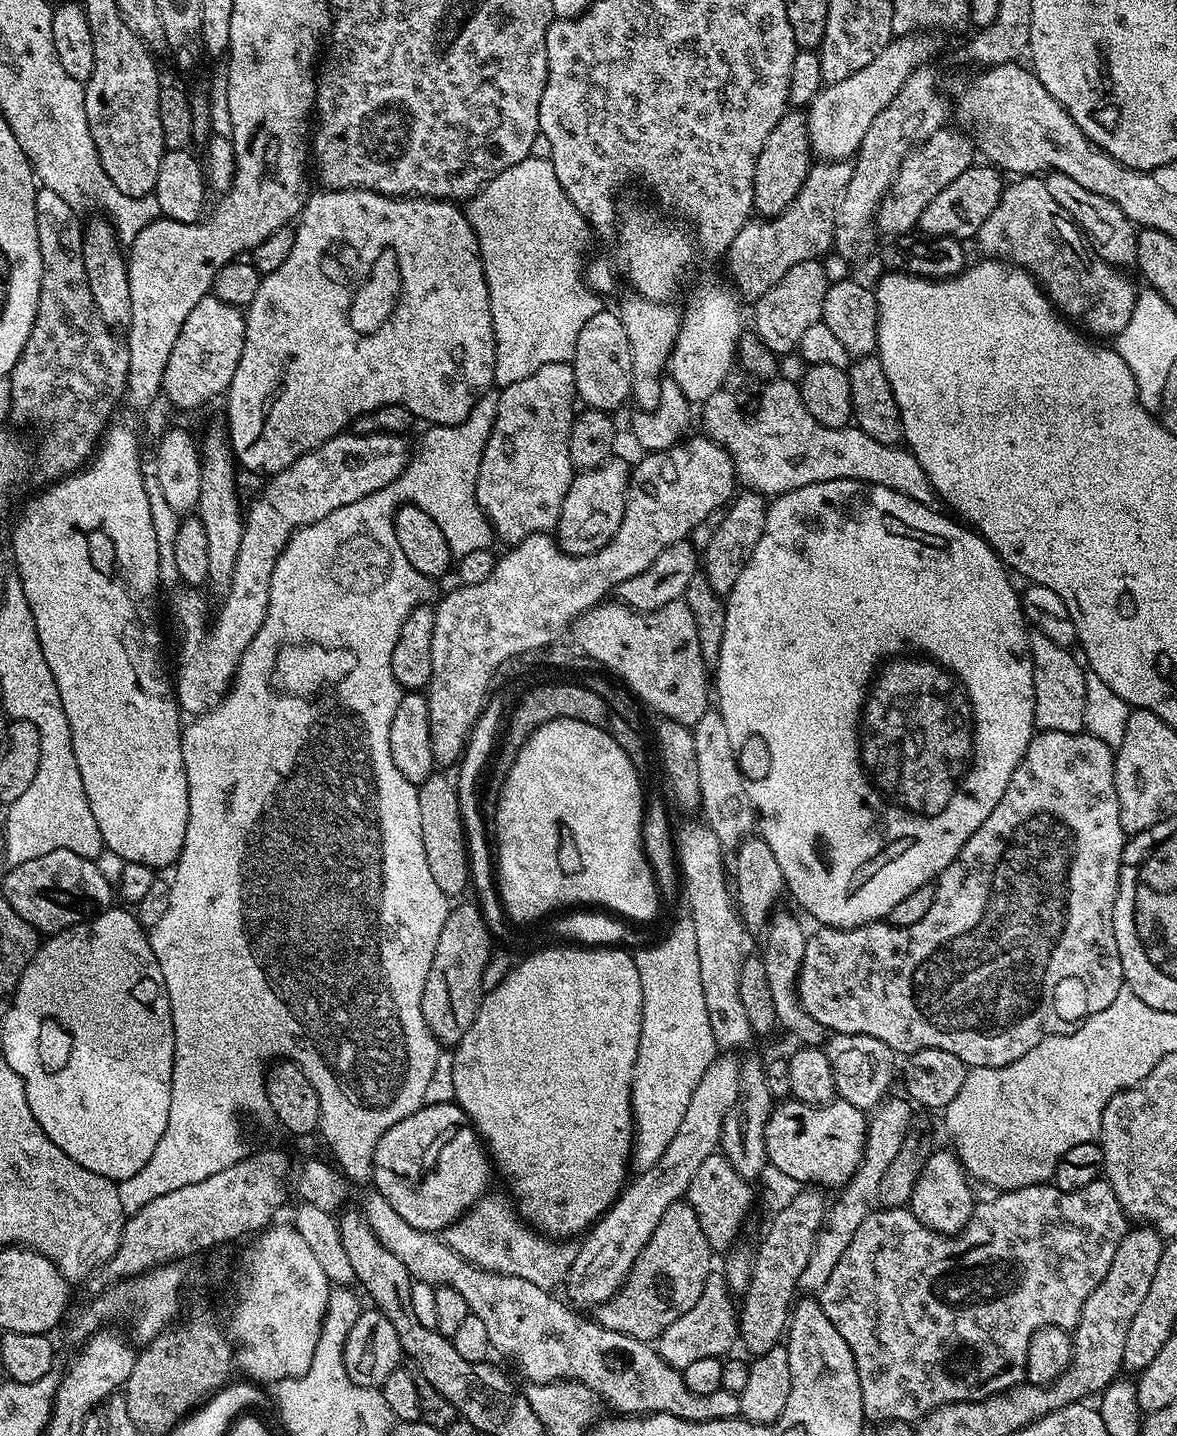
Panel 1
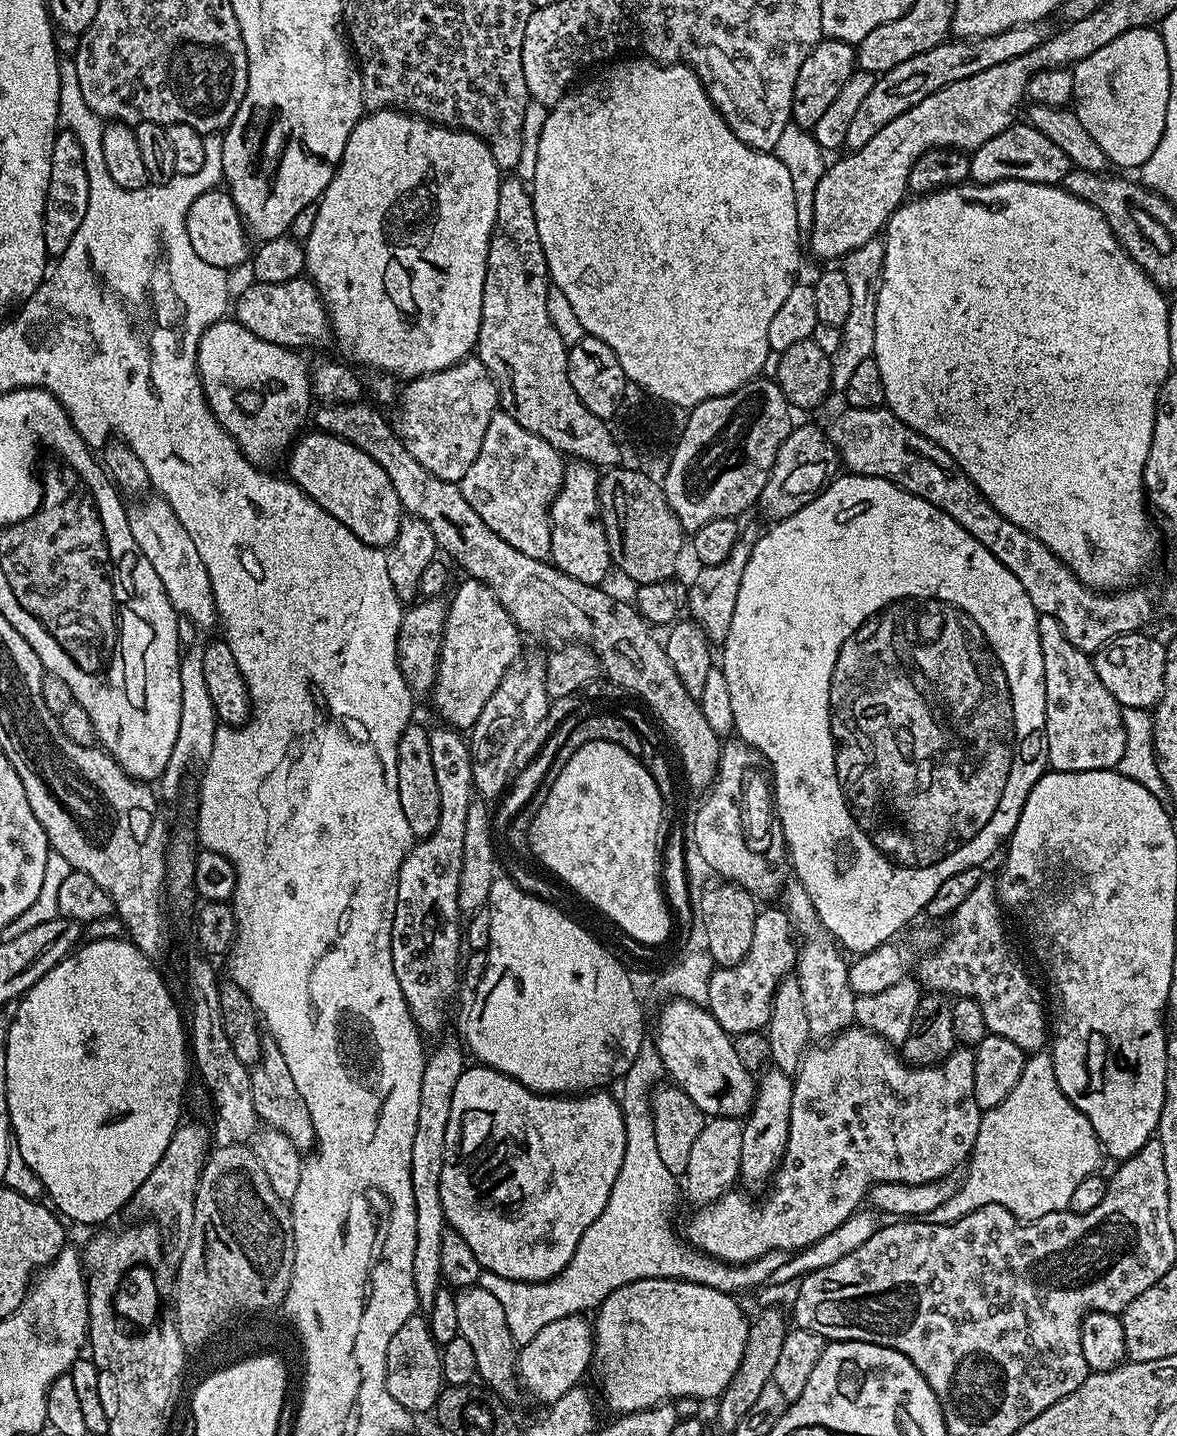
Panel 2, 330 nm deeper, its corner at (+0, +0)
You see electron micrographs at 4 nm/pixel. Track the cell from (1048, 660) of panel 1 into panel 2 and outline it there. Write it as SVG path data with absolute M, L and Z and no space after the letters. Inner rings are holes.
M1040 616L1038 642L1042 642L1042 666L1046 666L1046 730L1044 731L1044 737L1048 743L1049 769L1053 772L1089 772L1090 770L1106 770L1107 768L1115 769L1122 758L1122 750L1126 750L1126 730L1122 726L1122 709L1114 698L1114 694L1110 694L1110 690L1106 690L1106 686L1102 686L1098 674L1094 674L1092 656L1078 650L1078 646L1074 646L1070 642L1070 638L1066 638L1060 623L1049 616Z

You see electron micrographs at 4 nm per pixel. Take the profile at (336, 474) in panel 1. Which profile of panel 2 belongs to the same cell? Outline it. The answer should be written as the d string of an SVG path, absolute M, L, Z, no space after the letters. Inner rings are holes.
M469 358L446 370L409 379L405 384L408 385L405 388L403 385L395 405L396 420L394 416L394 427L402 446L406 446L414 462L418 462L418 466L426 466L430 474L443 480L459 482L466 470L474 466L474 458L478 458L478 450L482 450L482 438L486 438L486 426L490 426L490 422L498 414L500 392L496 381L482 361Z

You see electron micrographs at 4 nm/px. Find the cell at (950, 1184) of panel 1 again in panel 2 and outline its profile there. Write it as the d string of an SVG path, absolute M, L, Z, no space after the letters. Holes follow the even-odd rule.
M859 1026L845 1028L843 1032L838 1032L827 1042L817 1043L809 1047L804 1054L804 1060L800 1064L792 1082L792 1101L790 1102L790 1130L786 1138L786 1150L780 1159L780 1165L776 1167L776 1175L770 1181L772 1193L765 1198L764 1204L751 1204L744 1200L743 1191L730 1190L726 1195L718 1197L711 1206L700 1206L695 1209L696 1213L688 1220L687 1243L700 1252L705 1252L707 1256L715 1256L718 1260L725 1260L728 1264L748 1264L754 1258L762 1258L770 1250L780 1248L783 1252L792 1254L799 1249L808 1248L812 1243L825 1238L840 1223L850 1218L865 1203L866 1193L874 1184L888 1183L930 1183L935 1180L943 1180L951 1177L956 1167L963 1165L971 1157L972 1148L978 1138L980 1129L980 1117L982 1109L974 1098L974 1062L976 1061L975 1051L968 1046L957 1046L951 1054L939 1064L929 1064L927 1066L913 1066L905 1062L899 1055L892 1052L888 1041L882 1037L867 1032Z

